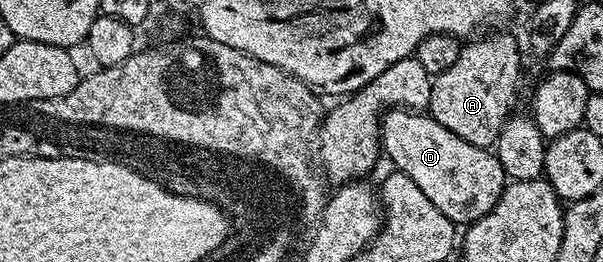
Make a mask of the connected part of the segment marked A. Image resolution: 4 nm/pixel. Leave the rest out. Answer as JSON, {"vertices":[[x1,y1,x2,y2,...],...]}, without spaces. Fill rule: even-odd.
{"vertices":[[488,33,485,39,476,37,465,42,458,53,458,61,432,80,427,114,438,121,438,125,450,129,450,133,462,137,462,141,470,141,470,145,491,148,495,144,504,123,509,119,512,101,516,97,516,82,520,79,520,55,516,52,518,39,517,36,515,39,512,35,500,34,504,33]]}

